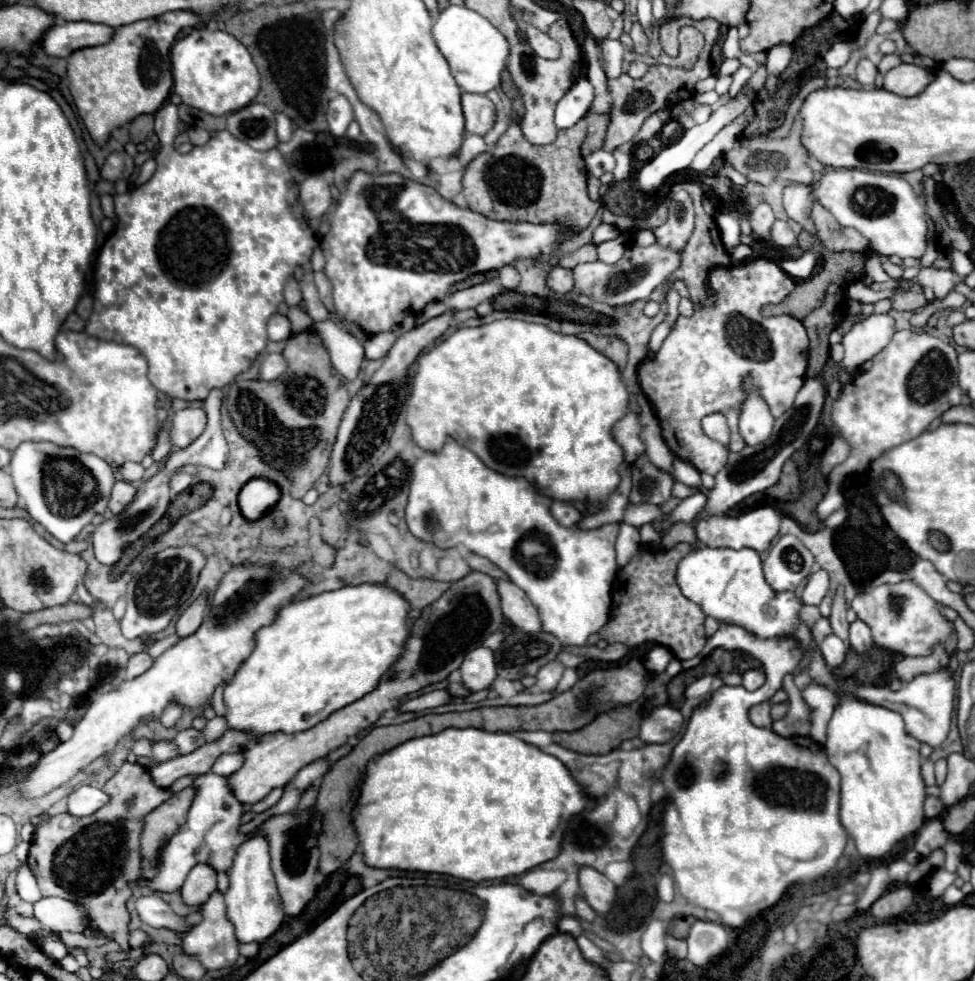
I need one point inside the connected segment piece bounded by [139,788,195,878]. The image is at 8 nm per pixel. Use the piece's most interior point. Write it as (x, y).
(161, 824)

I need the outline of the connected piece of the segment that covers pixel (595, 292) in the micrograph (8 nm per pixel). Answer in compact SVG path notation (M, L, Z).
M651 244L647 248L629 246L623 254L623 258L617 264L603 264L603 262L591 262L591 264L579 264L573 268L573 292L585 294L597 302L609 304L609 306L623 306L631 304L635 300L649 298L649 294L661 286L669 274L679 266L679 252L673 252L669 248L663 248L661 244Z

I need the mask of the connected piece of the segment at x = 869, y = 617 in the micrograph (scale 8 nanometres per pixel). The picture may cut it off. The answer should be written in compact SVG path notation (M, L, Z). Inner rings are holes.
M913 580L883 584L869 594L857 594L851 608L871 628L877 646L903 656L925 656L931 652L933 644L943 642L951 632L947 618L937 612L937 602Z

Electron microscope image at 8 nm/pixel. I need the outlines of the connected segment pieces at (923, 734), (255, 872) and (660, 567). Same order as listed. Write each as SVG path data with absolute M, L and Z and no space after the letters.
M939 668L937 672L915 676L909 684L903 684L903 688L897 692L891 690L889 686L857 686L853 688L853 692L857 698L865 702L899 712L907 724L907 732L933 748L937 748L949 734L953 698L955 698L955 680L949 668Z
M253 834L239 844L233 858L233 866L229 870L229 888L225 892L225 904L227 916L235 926L235 936L239 942L263 942L281 926L285 914L271 872L269 842L265 834Z
M679 542L671 550L639 546L635 556L617 572L613 582L613 606L609 622L597 632L599 638L609 644L621 642L629 648L641 646L645 642L655 642L669 648L679 660L697 656L705 646L705 614L701 606L685 598L677 586L675 572L677 564L693 550L699 542L687 544Z

